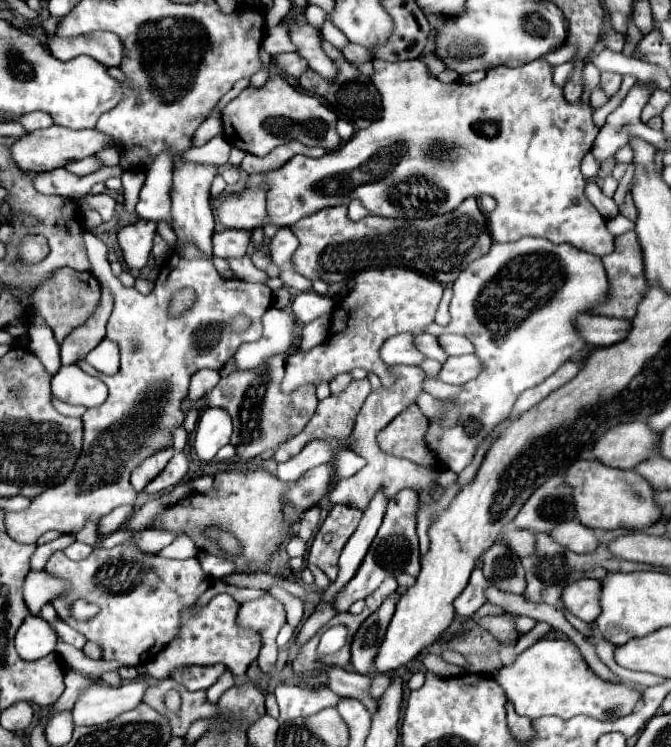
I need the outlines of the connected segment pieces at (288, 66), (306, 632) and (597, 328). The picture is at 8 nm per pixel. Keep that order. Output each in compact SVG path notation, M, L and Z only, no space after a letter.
M280 53L280 55L276 55L276 57L272 59L272 63L274 63L280 71L284 71L284 73L296 77L296 79L298 79L298 77L306 71L306 67L308 67L306 59L302 59L298 53Z
M320 603L318 607L316 607L316 613L302 625L302 629L300 629L300 633L298 633L298 643L300 645L304 645L324 623L328 623L332 617L334 617L336 613L334 613L334 609L328 605L328 603Z
M582 315L578 319L578 329L584 341L596 347L610 347L618 343L620 339L626 339L626 333L630 333L630 321L628 319L614 319L604 315Z

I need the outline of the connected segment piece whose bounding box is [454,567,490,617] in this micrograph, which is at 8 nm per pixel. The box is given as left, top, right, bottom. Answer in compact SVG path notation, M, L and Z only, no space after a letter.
M476 567L476 569L472 571L472 577L470 577L466 589L464 589L464 591L460 593L460 597L454 601L456 613L458 613L460 617L472 617L472 615L486 603L484 591L486 591L488 585L490 585L490 583L486 581L482 569Z

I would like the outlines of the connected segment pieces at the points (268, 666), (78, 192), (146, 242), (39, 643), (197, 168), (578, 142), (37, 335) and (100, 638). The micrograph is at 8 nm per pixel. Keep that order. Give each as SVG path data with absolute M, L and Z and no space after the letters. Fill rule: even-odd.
M264 595L256 601L248 601L240 607L238 623L242 627L256 629L262 635L262 649L258 655L258 665L264 673L274 671L276 659L278 659L276 635L280 627L286 623L286 611L282 603L276 601L272 595Z
M60 167L48 173L40 173L34 179L34 185L44 195L64 195L70 199L82 199L90 193L90 187L94 183L106 181L108 177L120 177L120 175L122 175L122 167L102 167L96 173L86 177L74 175L68 169Z
M140 219L138 223L120 227L116 231L116 241L122 249L124 263L130 269L142 269L148 263L150 251L152 251L152 239L154 239L156 223Z
M28 615L16 633L16 651L22 659L34 661L54 653L56 641L56 631L42 617Z
M176 161L174 167L174 185L172 185L172 219L174 231L178 237L188 235L194 243L204 251L212 253L212 233L214 233L214 215L210 209L210 185L216 175L218 167L214 165L198 165L198 163L184 163Z
M374 59L374 69L376 73L372 75L372 83L378 87L380 95L382 95L382 119L372 123L368 129L360 129L348 143L344 143L340 149L336 151L330 151L326 153L324 157L320 159L310 159L310 157L304 157L304 155L296 155L292 157L284 167L276 169L276 171L270 171L266 175L250 175L248 183L246 185L254 185L254 183L262 183L266 181L270 185L270 191L268 191L268 197L266 197L266 213L268 213L268 223L270 225L284 225L284 227L290 227L294 225L298 219L310 215L310 213L316 213L318 209L324 209L324 207L336 207L336 205L342 205L342 203L350 203L352 199L360 199L364 203L364 207L372 213L372 215L382 215L382 217L408 217L408 219L424 219L424 217L430 217L430 215L440 215L440 213L448 213L452 209L456 209L466 197L480 197L480 195L492 195L496 201L498 201L498 207L493 214L488 214L488 229L490 236L494 241L498 243L508 243L508 241L518 241L522 237L544 237L544 239L550 239L554 243L570 243L570 245L576 245L578 249L586 251L586 253L592 253L592 255L598 255L598 257L604 257L608 253L614 251L614 235L612 235L612 249L610 249L610 231L606 229L606 219L594 209L594 205L586 199L584 195L584 185L586 185L586 179L582 177L580 173L580 163L582 163L582 157L592 149L594 145L594 139L598 135L598 127L594 125L592 121L592 107L586 105L586 103L568 103L562 95L562 89L556 87L552 83L552 65L544 59L536 59L532 63L526 63L522 67L492 67L490 71L486 71L486 77L478 83L440 83L436 77L430 75L428 71L428 65L422 61L422 59L408 59L408 61L378 61ZM354 169L380 169L380 179L378 181L370 181L368 179L368 173L364 173L364 183L352 187L352 191L348 193L326 193L324 191L324 183L326 181L338 181L340 185L344 185L342 181L354 171Z
M34 317L28 327L28 349L42 361L42 365L54 375L60 369L60 345L54 341L50 327L42 321L42 317Z
M132 545L114 549L96 547L94 553L82 561L72 561L62 551L56 551L48 559L46 571L70 581L74 587L70 595L54 599L52 605L58 615L88 641L102 645L106 661L118 661L126 667L148 663L156 657L156 653L160 653L178 633L180 611L194 605L196 599L211 586L198 559L164 559L140 553ZM76 599L96 603L100 611L86 623L78 623L70 611L70 603Z

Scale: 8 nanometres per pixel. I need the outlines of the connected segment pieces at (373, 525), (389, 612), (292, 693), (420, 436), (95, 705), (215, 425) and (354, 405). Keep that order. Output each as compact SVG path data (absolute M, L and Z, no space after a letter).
M382 489L376 491L376 495L372 497L370 505L364 511L364 517L358 525L358 529L354 531L354 535L350 537L350 541L346 543L342 555L340 555L340 573L338 579L332 583L330 589L324 591L324 595L334 595L336 591L340 591L358 571L364 553L368 553L368 547L372 543L372 539L376 537L380 525L382 525L382 517L386 513L386 505L388 505L388 497L384 495Z
M398 593L390 595L390 601L384 601L382 607L364 621L352 641L352 669L358 673L368 673L374 667L374 655L384 639L386 627L394 615L394 607L398 603Z
M278 685L274 691L278 705L280 705L280 715L282 721L292 721L298 717L308 717L314 715L326 707L338 705L340 697L332 693L328 687L318 689L318 691L308 691L300 689L296 685Z
M410 405L402 411L382 433L378 433L378 447L394 457L404 457L422 467L436 467L436 455L428 449L424 435L428 419L422 415L418 405Z
M140 665L138 673L140 675L136 681L120 687L110 687L104 683L88 687L72 709L74 725L102 725L130 709L136 709L148 689L146 667Z
M206 407L196 425L194 449L202 461L212 461L220 447L230 441L232 421L226 409L222 407Z
M365 378L359 381L352 381L352 383L350 383L350 387L348 387L348 389L344 389L340 395L330 395L328 399L320 401L320 403L318 403L318 409L316 409L314 417L310 419L310 423L306 425L306 429L304 429L300 435L296 435L294 439L290 439L290 441L282 443L282 445L276 449L274 459L276 459L278 463L292 459L292 457L294 457L294 455L298 455L298 453L304 449L304 445L306 445L306 443L310 443L312 439L338 439L338 441L346 439L346 437L352 433L354 417L356 417L358 409L362 407L362 403L364 403L366 395L371 393L371 391L372 388L370 381L368 378Z

